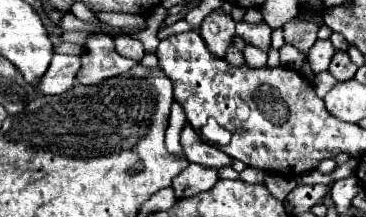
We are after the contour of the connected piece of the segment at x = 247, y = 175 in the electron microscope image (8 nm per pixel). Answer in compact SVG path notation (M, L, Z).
M246 167L240 173L240 177L242 177L242 181L248 181L252 185L262 185L264 183L264 173L262 171L256 171L256 169L250 169L250 167Z

